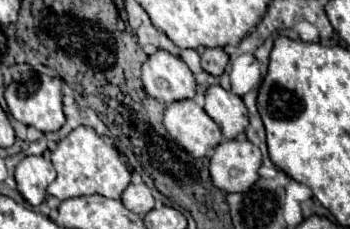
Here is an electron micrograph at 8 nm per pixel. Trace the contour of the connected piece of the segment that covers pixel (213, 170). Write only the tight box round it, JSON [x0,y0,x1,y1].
[210,141,260,193]

